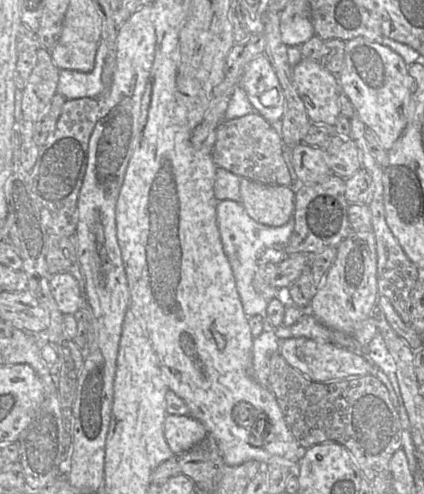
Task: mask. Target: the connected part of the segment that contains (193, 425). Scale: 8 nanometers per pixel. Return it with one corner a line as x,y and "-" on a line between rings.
167,414
164,422
164,437
174,454
182,454
208,435
204,425
192,415

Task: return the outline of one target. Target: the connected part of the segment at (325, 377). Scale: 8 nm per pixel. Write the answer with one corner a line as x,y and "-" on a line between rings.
308,338
281,339
279,353
286,362
307,378
324,382
349,376
374,375
375,367
365,356
330,342
319,342

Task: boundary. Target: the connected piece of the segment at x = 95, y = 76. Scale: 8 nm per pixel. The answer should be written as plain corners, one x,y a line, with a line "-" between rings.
105,40
99,42
95,56
95,65
91,72
84,73
76,70
61,69
57,85
57,93
68,99
96,98
106,90
103,74
106,68
108,48

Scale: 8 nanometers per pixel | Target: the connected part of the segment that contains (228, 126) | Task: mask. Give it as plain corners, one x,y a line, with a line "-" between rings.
257,112
224,120
216,131
212,156
217,167
262,184
292,186
293,179
283,157
284,143
277,127
271,125

